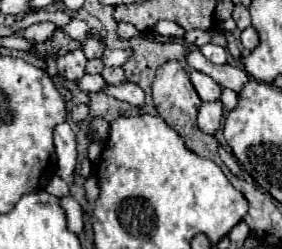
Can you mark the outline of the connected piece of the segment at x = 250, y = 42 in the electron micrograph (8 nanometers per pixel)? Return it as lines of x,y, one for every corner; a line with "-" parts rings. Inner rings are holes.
250,26
250,28
246,28
246,30
242,30
240,40
242,40
242,46
244,46
246,50
254,50
254,48
258,46
258,42
260,42
258,32
256,32
252,26

